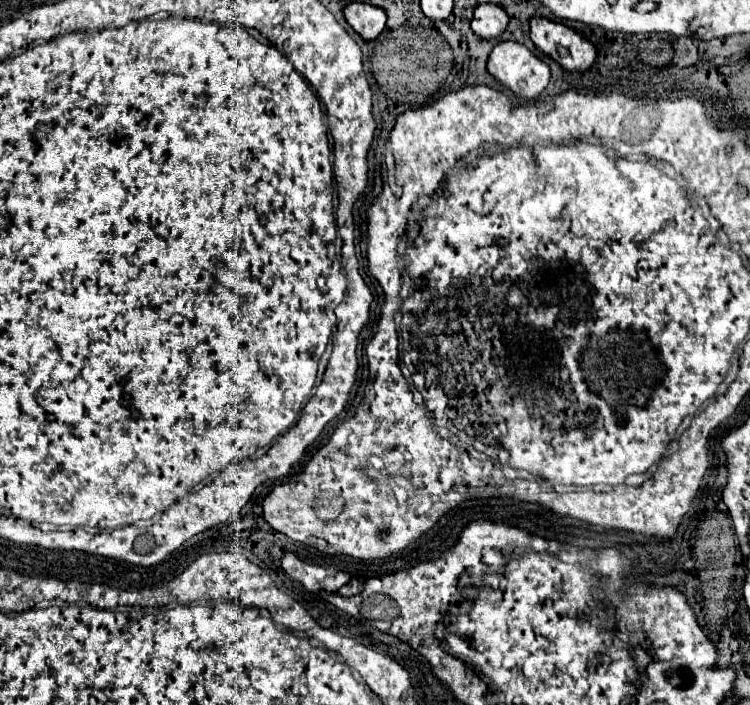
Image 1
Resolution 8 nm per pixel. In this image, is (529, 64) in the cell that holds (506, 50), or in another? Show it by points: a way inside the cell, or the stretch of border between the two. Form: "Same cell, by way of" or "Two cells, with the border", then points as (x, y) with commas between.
Same cell, by way of (522, 71)

